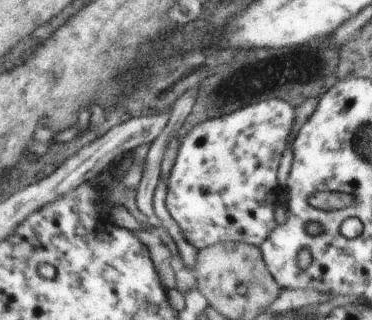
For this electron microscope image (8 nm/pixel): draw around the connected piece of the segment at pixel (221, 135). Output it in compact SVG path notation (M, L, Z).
M270 99L245 106L228 116L208 119L192 127L184 137L171 170L165 205L197 252L224 241L259 247L278 227L275 197L280 186L276 173L282 153L286 150L293 120L294 108L288 101Z

